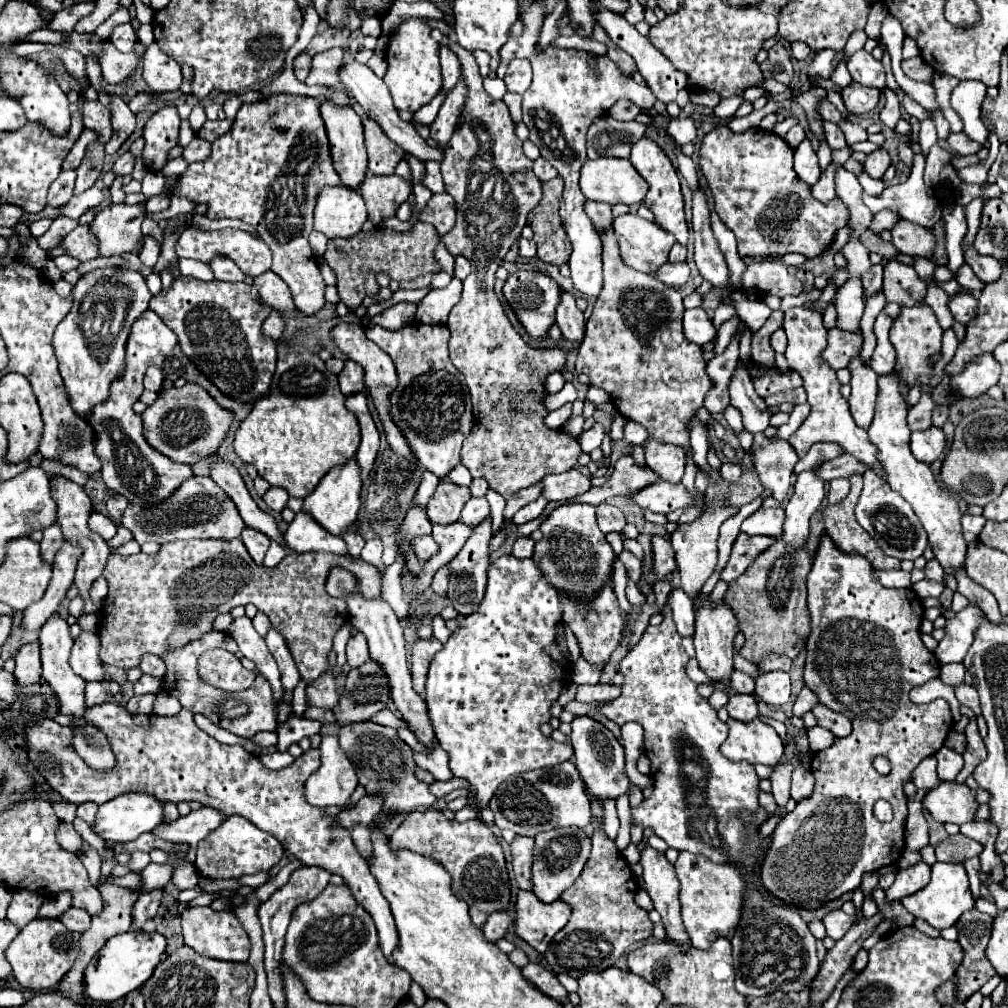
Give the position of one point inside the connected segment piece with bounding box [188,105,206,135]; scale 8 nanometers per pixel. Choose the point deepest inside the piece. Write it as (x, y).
(197, 118)

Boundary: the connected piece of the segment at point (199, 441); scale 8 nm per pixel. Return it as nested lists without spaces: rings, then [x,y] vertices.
[[[186,383],[180,389],[176,387],[162,389],[156,403],[142,413],[142,419],[144,419],[144,435],[156,451],[164,453],[166,457],[178,463],[194,465],[200,459],[218,453],[220,443],[228,433],[230,423],[234,421],[234,415],[218,407],[202,387]]]

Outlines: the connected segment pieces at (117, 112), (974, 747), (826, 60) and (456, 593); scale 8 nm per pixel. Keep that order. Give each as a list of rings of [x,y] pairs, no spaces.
[[[110,95],[110,109],[112,109],[112,137],[106,143],[106,153],[112,155],[132,135],[136,127],[136,117],[128,109],[128,103],[118,95]]]
[[[976,717],[970,719],[970,723],[966,725],[966,737],[968,737],[968,749],[964,753],[964,769],[958,773],[956,783],[964,783],[968,775],[972,775],[972,771],[976,769],[976,765],[986,759],[986,747],[982,737],[978,735],[978,725],[976,725]]]
[[[824,49],[824,51],[816,53],[816,57],[812,59],[812,63],[806,67],[808,77],[818,75],[820,79],[830,79],[830,75],[834,71],[834,67],[832,67],[834,59],[836,59],[836,51],[832,51],[832,49]]]
[[[486,519],[486,523],[480,523],[466,545],[460,549],[460,553],[448,563],[450,579],[448,579],[448,603],[454,605],[454,609],[460,615],[470,615],[474,609],[478,609],[478,603],[482,601],[484,587],[486,587],[486,569],[490,565],[490,539],[492,539],[492,519]]]

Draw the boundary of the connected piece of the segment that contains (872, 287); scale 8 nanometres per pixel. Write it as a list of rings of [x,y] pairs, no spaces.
[[[872,265],[866,273],[860,275],[860,279],[862,279],[862,285],[864,285],[866,297],[880,291],[882,289],[882,265]]]

